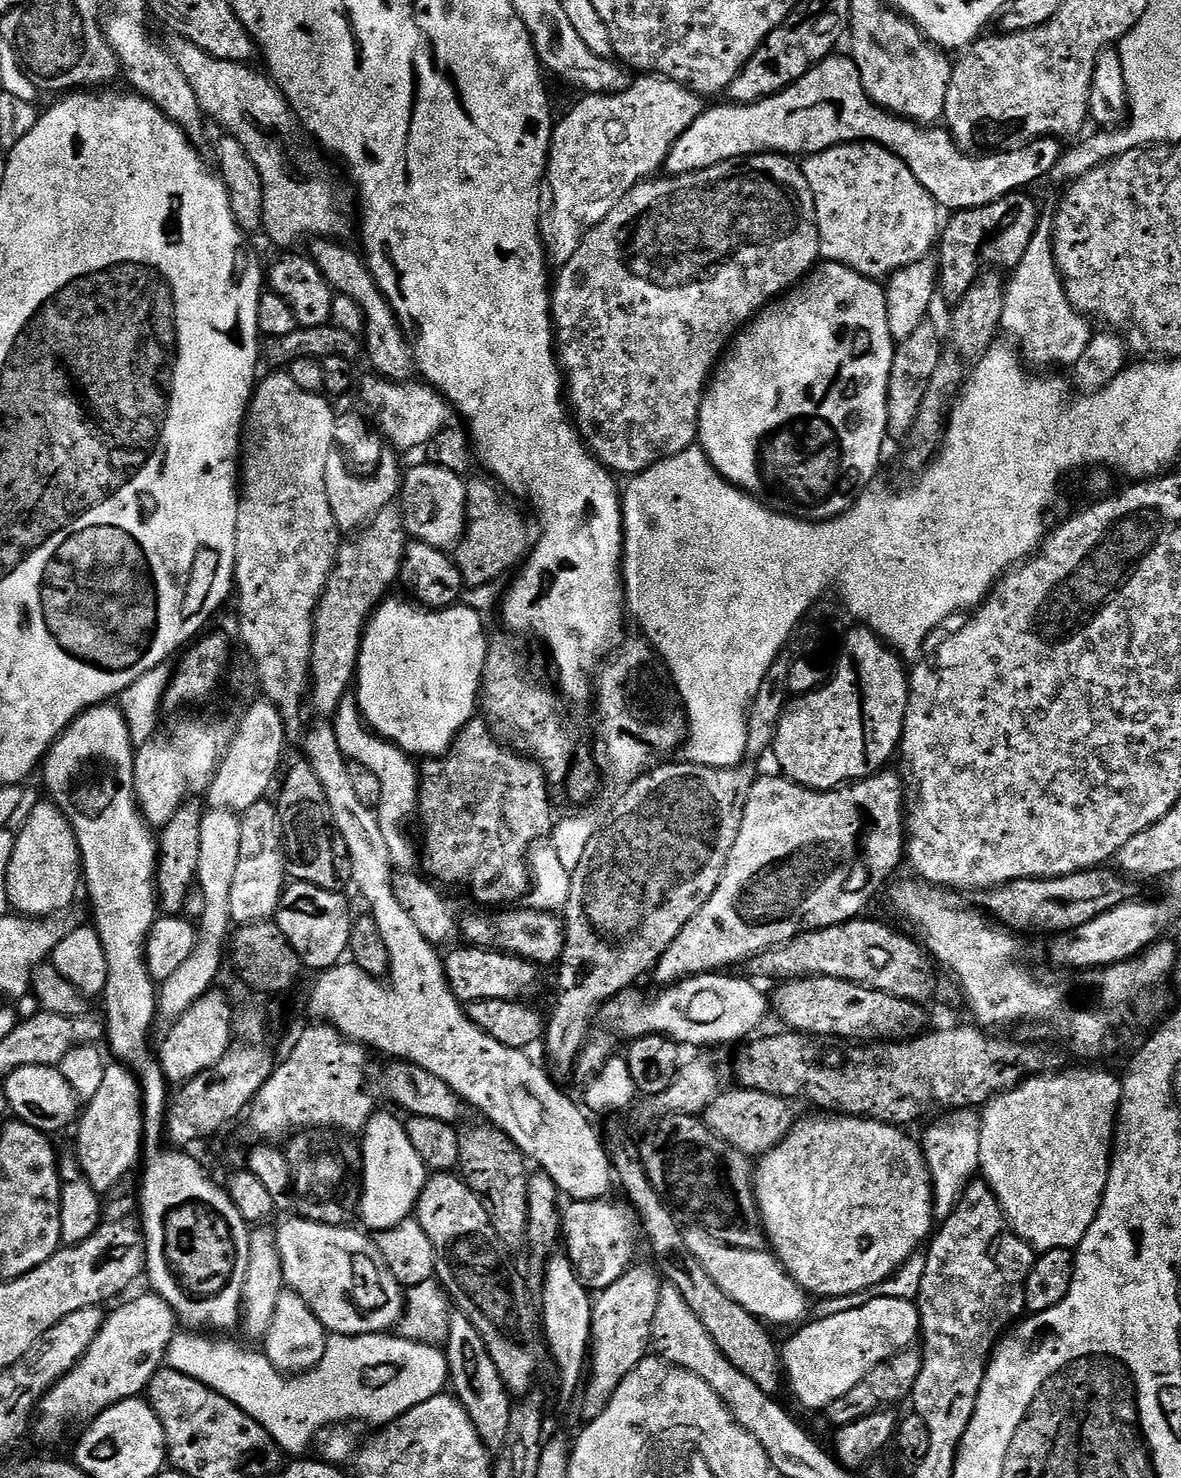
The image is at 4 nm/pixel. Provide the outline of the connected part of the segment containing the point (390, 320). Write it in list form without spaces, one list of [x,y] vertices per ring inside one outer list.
[[[316,238],[308,246],[307,255],[316,264],[322,278],[326,278],[333,293],[350,298],[362,310],[364,315],[362,340],[366,345],[366,356],[368,352],[368,360],[372,363],[371,371],[385,380],[411,381],[414,376],[412,350],[408,346],[404,331],[400,329],[400,324],[396,321],[396,316],[392,313],[388,299],[382,294],[378,284],[374,282],[361,253],[343,248],[340,242],[332,238]]]

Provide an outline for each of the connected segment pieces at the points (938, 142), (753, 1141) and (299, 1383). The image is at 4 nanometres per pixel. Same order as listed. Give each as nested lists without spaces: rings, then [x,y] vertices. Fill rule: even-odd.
[[[833,54],[828,59],[823,60],[820,64],[817,64],[815,68],[811,68],[806,75],[797,80],[796,83],[791,84],[790,87],[784,89],[783,92],[777,92],[775,96],[768,96],[765,100],[758,100],[754,104],[738,104],[735,102],[727,102],[721,108],[708,108],[705,107],[699,118],[696,119],[693,124],[690,125],[683,134],[681,134],[674,143],[672,148],[668,151],[668,156],[664,159],[663,167],[666,169],[667,175],[681,176],[682,174],[690,174],[691,172],[697,172],[703,168],[709,168],[715,164],[720,164],[724,160],[737,160],[739,156],[754,156],[757,154],[787,154],[789,157],[807,158],[815,155],[819,152],[824,152],[828,148],[838,147],[844,144],[855,144],[857,142],[867,142],[870,144],[878,144],[884,148],[888,148],[889,151],[894,153],[898,158],[902,160],[913,172],[915,178],[925,187],[925,190],[930,193],[933,199],[941,209],[946,210],[967,210],[970,208],[986,208],[989,206],[999,205],[1000,201],[1006,196],[1011,196],[1014,192],[1027,189],[1027,184],[1035,182],[1039,176],[1047,177],[1051,173],[1052,169],[1056,167],[1056,161],[1060,159],[1062,155],[1062,148],[1059,148],[1057,141],[1052,138],[1040,138],[1035,141],[1036,152],[1004,152],[1000,150],[992,150],[987,154],[988,156],[972,156],[976,154],[969,154],[967,151],[961,149],[960,145],[956,143],[956,139],[952,137],[951,132],[945,130],[940,126],[925,126],[916,123],[913,120],[905,119],[902,116],[898,116],[893,112],[888,111],[885,108],[880,107],[873,102],[868,96],[866,90],[863,88],[863,84],[860,81],[860,74],[858,66],[854,60],[847,55],[839,56],[839,54]]]
[[[736,1086],[733,1092],[726,1090],[712,1099],[702,1113],[702,1124],[722,1142],[734,1146],[749,1158],[756,1158],[776,1147],[795,1126],[801,1115],[796,1104],[799,1103],[795,1099],[786,1096],[774,1096],[753,1088]]]
[[[177,1334],[172,1337],[166,1353],[167,1367],[178,1370],[230,1398],[250,1418],[254,1418],[271,1434],[276,1444],[285,1452],[304,1454],[308,1443],[317,1439],[316,1431],[331,1429],[333,1426],[343,1425],[343,1420],[365,1420],[368,1424],[387,1426],[397,1420],[406,1410],[418,1406],[422,1399],[420,1393],[420,1368],[415,1360],[436,1360],[440,1370],[447,1369],[448,1359],[444,1357],[441,1349],[434,1344],[420,1343],[406,1340],[396,1334],[377,1334],[374,1336],[339,1336],[333,1335],[329,1339],[322,1358],[314,1368],[307,1369],[289,1378],[264,1355],[263,1351],[247,1352],[239,1348],[228,1338],[211,1340],[208,1334]]]

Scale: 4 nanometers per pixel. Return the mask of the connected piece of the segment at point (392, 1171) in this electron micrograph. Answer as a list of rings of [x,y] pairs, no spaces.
[[[377,1111],[369,1118],[362,1133],[362,1139],[364,1139],[364,1184],[362,1180],[358,1216],[359,1219],[364,1219],[365,1229],[372,1228],[368,1230],[373,1233],[384,1232],[388,1228],[398,1226],[398,1222],[407,1220],[413,1215],[416,1200],[424,1189],[426,1169],[422,1158],[418,1158],[418,1153],[414,1151],[414,1146],[410,1146],[410,1138],[406,1138],[403,1123],[399,1119],[396,1121],[388,1112]]]

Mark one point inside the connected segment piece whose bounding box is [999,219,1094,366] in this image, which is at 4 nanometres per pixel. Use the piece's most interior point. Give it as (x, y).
(1037, 312)

